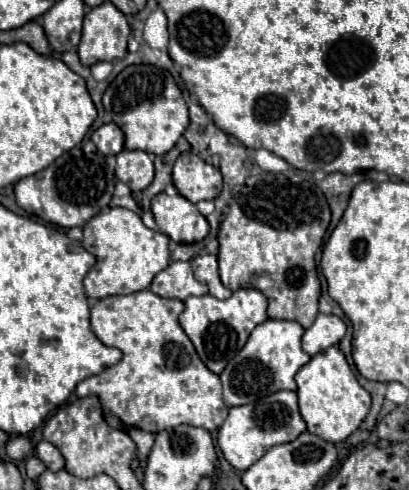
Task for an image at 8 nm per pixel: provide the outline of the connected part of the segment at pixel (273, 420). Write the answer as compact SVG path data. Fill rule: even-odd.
M279 390L271 396L261 398L255 404L229 408L229 416L219 428L217 444L227 462L237 470L247 470L255 464L271 446L293 442L305 430L303 418L297 408L297 394L291 390Z

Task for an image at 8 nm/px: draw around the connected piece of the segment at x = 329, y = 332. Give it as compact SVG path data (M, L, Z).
M319 308L319 316L315 320L315 324L311 328L305 330L303 334L303 350L309 354L309 356L315 356L317 352L329 348L329 346L335 346L341 342L341 338L345 336L345 322L339 318L339 316L333 316L333 314L326 314L326 308Z

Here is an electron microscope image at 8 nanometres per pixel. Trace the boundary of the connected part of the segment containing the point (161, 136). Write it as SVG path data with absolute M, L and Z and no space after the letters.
M149 64L127 66L105 90L103 106L105 106L105 110L109 110L113 114L113 122L123 130L125 148L129 148L129 150L145 150L149 154L167 154L189 126L187 104L181 96L181 90L177 88L173 76L167 70L157 68L157 66L149 66Z

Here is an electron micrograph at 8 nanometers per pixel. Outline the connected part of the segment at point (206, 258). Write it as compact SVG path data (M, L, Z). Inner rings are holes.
M199 254L191 260L193 264L193 272L197 276L197 280L201 280L203 284L209 286L209 294L215 296L215 298L229 298L231 296L231 290L225 288L221 284L221 278L219 278L219 270L217 270L217 258L215 256L209 256L209 254Z

